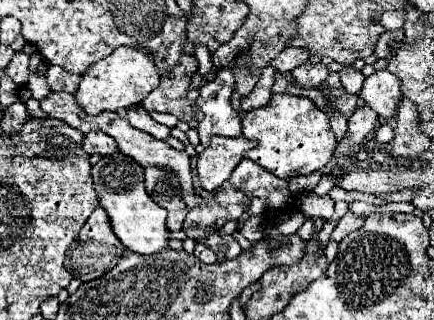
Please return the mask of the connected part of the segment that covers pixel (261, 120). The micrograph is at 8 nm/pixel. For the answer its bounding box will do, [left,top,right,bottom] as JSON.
[243,93,337,179]

